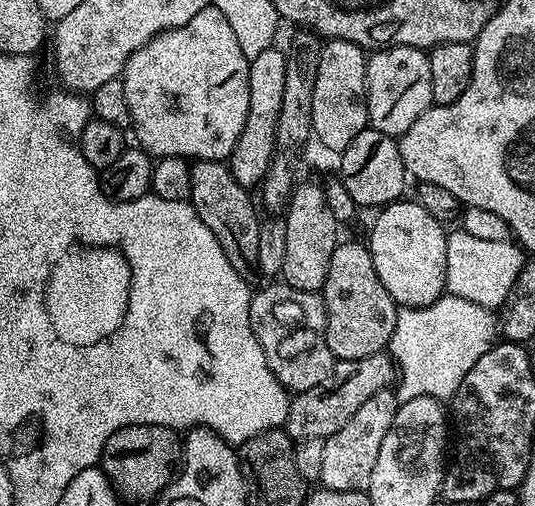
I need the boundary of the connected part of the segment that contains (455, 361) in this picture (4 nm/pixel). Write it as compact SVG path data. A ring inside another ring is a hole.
M450 294L429 306L399 308L397 326L393 326L389 345L389 355L397 369L396 400L402 402L428 396L440 402L450 401L465 374L473 370L481 354L495 345L500 332L499 321L492 309Z

